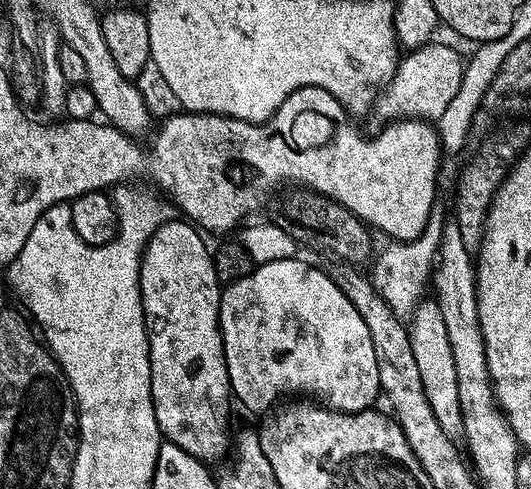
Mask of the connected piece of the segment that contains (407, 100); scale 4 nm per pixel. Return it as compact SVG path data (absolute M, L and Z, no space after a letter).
M429 41L416 49L410 50L400 58L396 73L384 87L378 90L373 101L371 118L378 126L384 126L399 119L424 119L435 121L443 115L448 102L455 97L462 81L465 61L457 50L449 45Z

